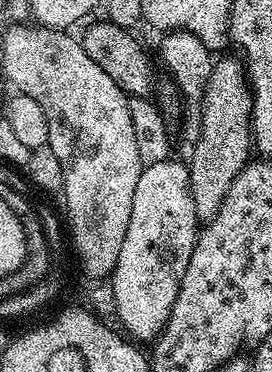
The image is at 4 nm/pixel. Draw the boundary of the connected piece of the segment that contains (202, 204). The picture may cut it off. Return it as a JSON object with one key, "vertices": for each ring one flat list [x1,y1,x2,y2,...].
{"vertices":[[218,59,212,65,197,111,200,136,190,147,191,162,187,171,193,192,195,217,205,224,217,216,217,208,221,208,221,200,225,200,229,184,242,172,253,154,251,87,247,84,245,67,240,59]]}

